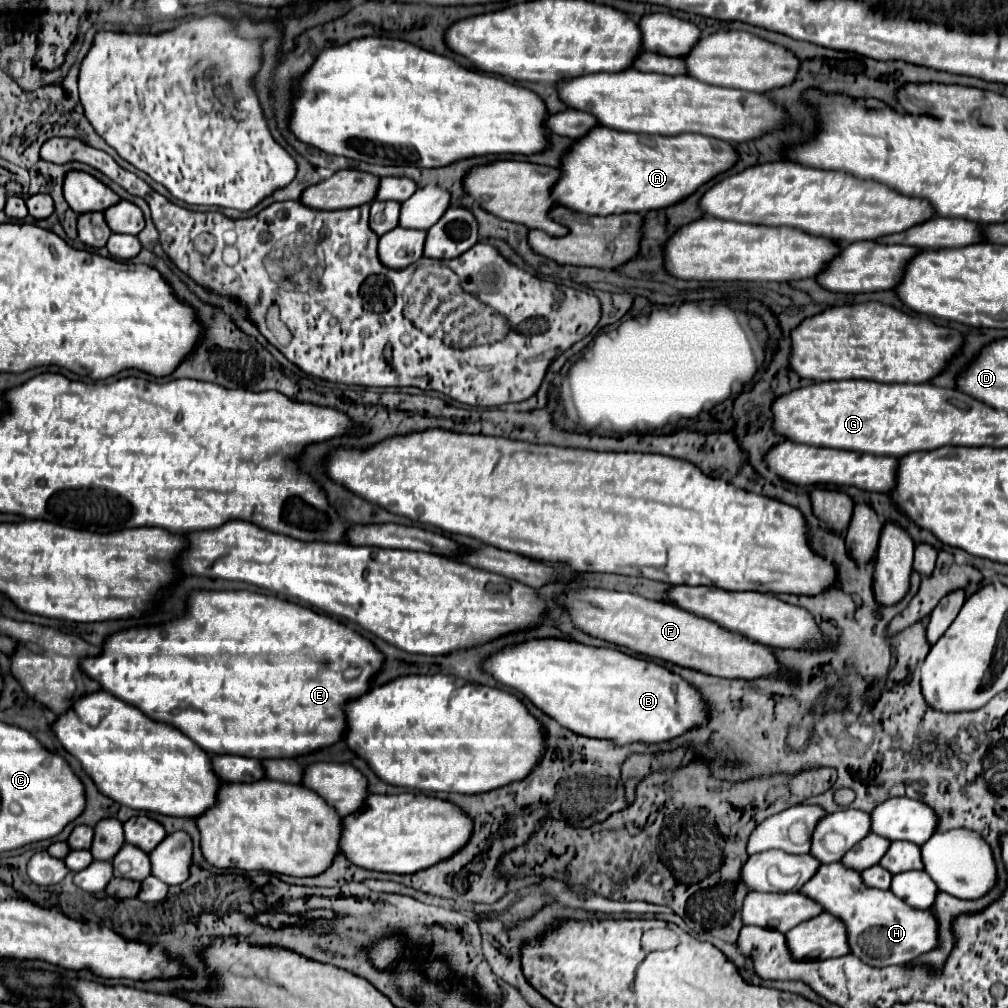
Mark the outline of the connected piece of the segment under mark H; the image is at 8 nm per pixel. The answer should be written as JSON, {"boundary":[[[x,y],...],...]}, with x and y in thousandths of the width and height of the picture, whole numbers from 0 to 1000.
{"boundary":[[[833,855],[815,857],[792,885],[810,893],[817,901],[817,905],[837,915],[845,946],[861,958],[877,960],[905,954],[913,946],[927,940],[931,935],[931,917],[925,905],[903,901],[901,897],[897,897],[897,893],[885,889],[883,883],[857,879],[853,867],[837,861]]]}

